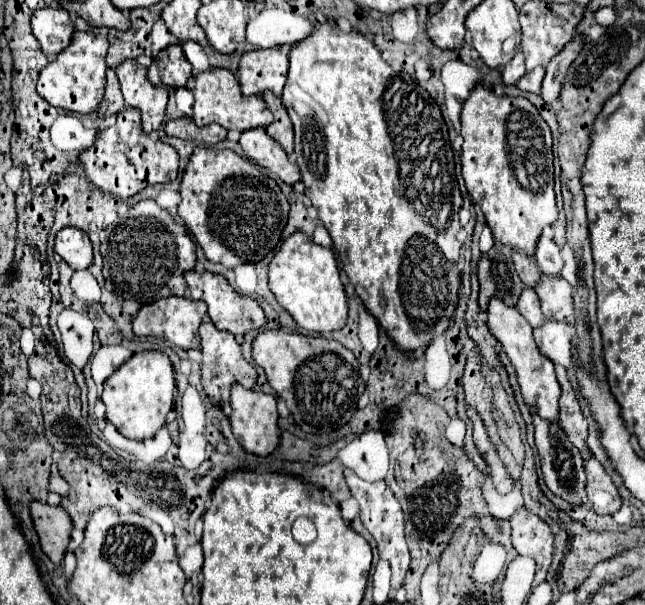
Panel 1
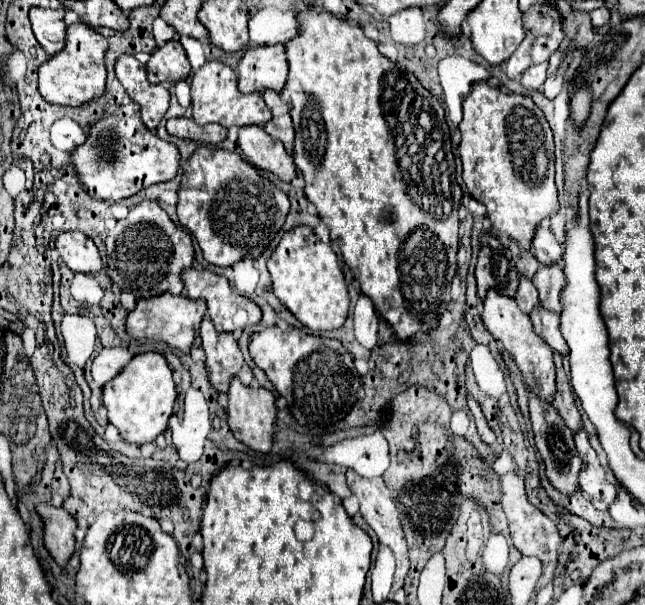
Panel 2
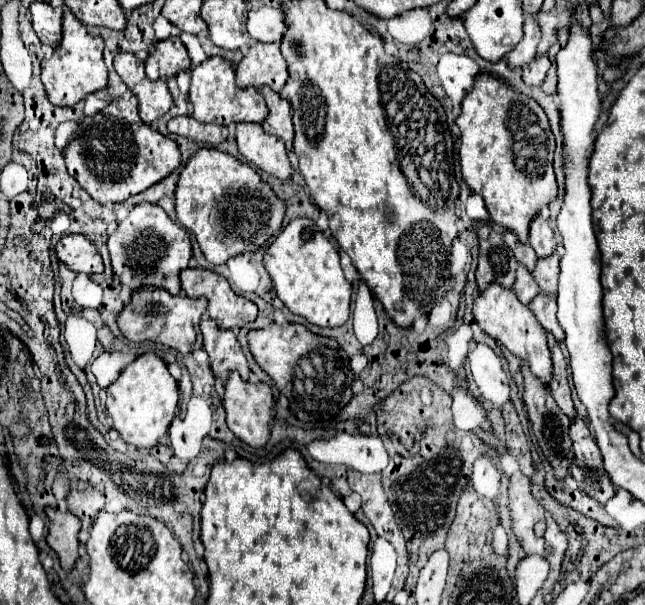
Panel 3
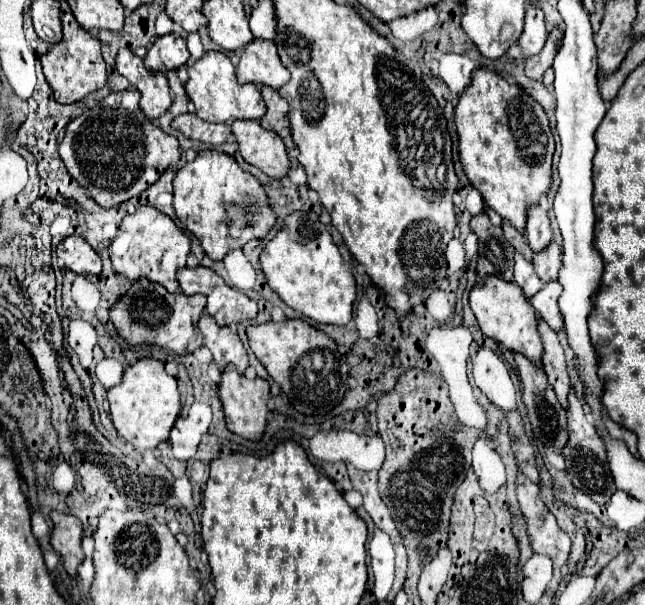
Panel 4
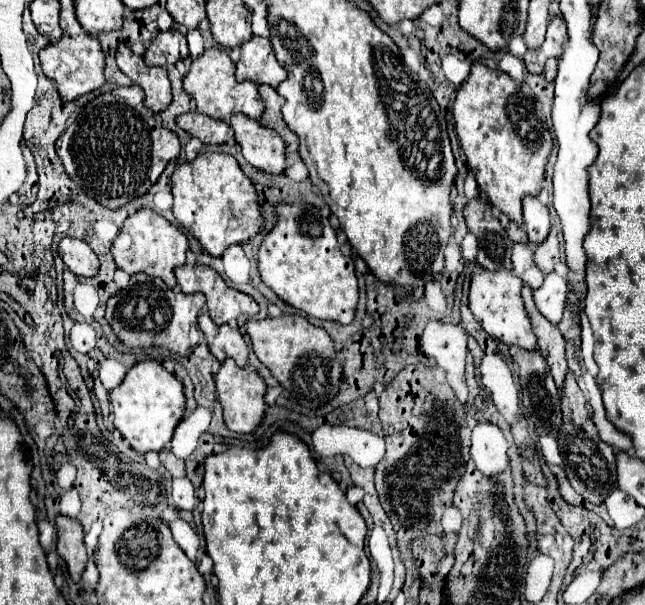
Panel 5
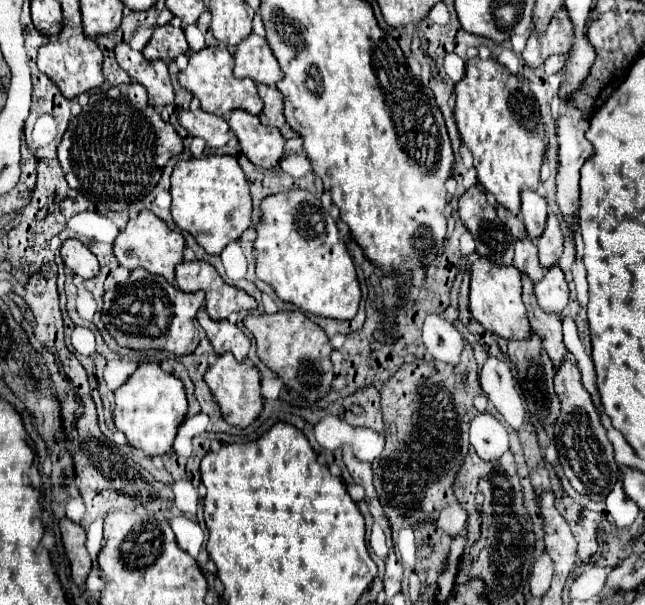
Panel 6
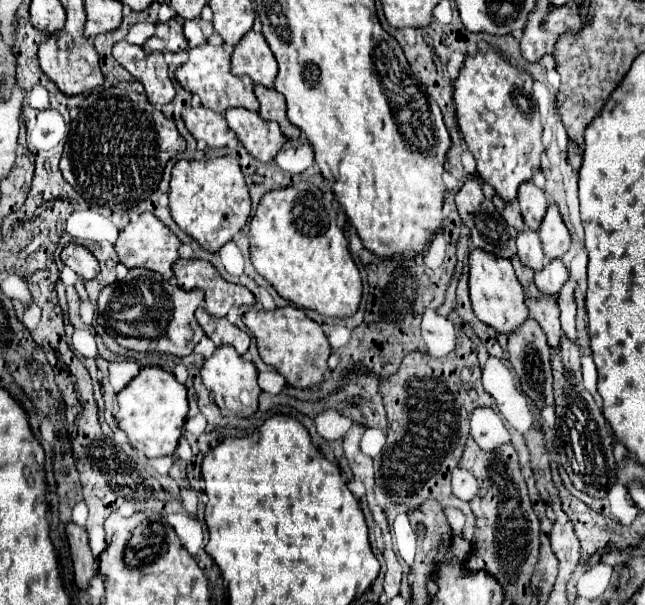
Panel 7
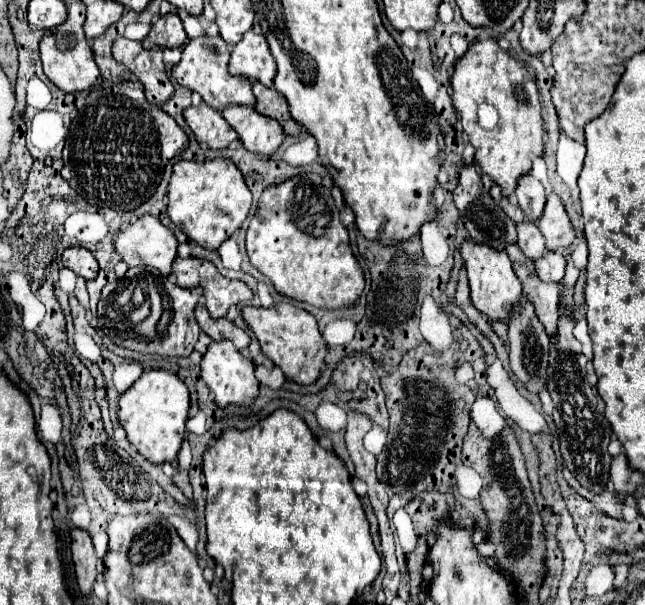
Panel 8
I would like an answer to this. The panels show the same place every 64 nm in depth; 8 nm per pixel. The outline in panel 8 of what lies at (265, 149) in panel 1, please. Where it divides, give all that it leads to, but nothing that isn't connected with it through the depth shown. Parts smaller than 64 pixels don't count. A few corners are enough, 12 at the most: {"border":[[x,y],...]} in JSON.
{"border":[[250,106],[222,116],[254,154],[270,158],[284,142],[282,126]]}

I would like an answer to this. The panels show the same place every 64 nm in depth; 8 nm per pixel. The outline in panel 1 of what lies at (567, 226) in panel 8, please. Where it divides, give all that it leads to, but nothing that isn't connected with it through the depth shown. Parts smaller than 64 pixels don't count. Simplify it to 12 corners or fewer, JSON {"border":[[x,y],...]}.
{"border":[[542,276],[536,294],[548,320],[576,324],[574,290]]}

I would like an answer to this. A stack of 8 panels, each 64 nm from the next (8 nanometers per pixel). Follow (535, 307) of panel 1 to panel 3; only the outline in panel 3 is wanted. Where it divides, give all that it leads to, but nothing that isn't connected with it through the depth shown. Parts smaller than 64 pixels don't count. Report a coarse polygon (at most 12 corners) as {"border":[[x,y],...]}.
{"border":[[518,268],[514,292],[522,304],[530,304],[540,292],[532,274]]}

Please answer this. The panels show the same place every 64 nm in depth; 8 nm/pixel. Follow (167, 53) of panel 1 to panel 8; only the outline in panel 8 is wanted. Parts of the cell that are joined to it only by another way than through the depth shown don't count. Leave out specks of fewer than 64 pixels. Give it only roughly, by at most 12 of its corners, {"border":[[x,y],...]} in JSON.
{"border":[[178,14],[160,16],[142,42],[146,50],[182,48],[188,36]]}

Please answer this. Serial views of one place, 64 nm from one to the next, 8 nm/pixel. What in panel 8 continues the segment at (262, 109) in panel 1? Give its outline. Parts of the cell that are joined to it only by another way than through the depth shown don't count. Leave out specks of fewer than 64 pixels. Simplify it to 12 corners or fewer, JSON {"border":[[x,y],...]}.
{"border":[[216,36],[190,40],[172,76],[214,110],[254,106],[246,76],[228,72]]}

